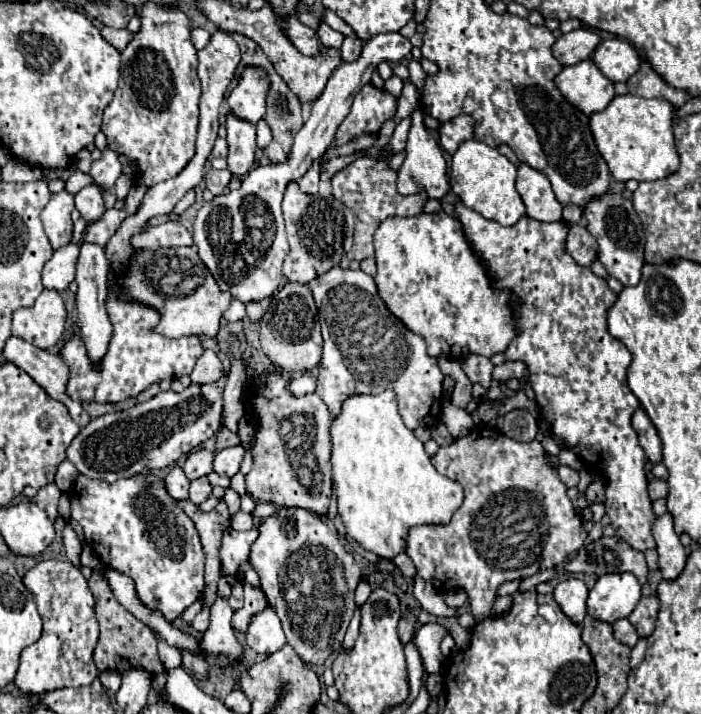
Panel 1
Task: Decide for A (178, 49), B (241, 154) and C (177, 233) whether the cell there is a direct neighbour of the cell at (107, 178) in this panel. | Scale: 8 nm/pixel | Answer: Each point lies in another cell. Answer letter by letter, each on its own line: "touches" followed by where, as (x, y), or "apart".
A: touches (113, 149)
B: apart
C: apart

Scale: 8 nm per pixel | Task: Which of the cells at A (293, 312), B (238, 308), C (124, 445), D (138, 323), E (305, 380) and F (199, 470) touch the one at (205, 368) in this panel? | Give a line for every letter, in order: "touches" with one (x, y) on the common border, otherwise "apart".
A: apart
B: apart
C: touches (208, 382)
D: touches (195, 362)
E: apart
F: apart

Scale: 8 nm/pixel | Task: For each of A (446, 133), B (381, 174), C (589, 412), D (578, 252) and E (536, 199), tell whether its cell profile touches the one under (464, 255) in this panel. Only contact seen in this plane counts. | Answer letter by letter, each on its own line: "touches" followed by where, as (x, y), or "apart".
A: apart
B: touches (384, 220)
C: touches (491, 277)
D: apart
E: apart

